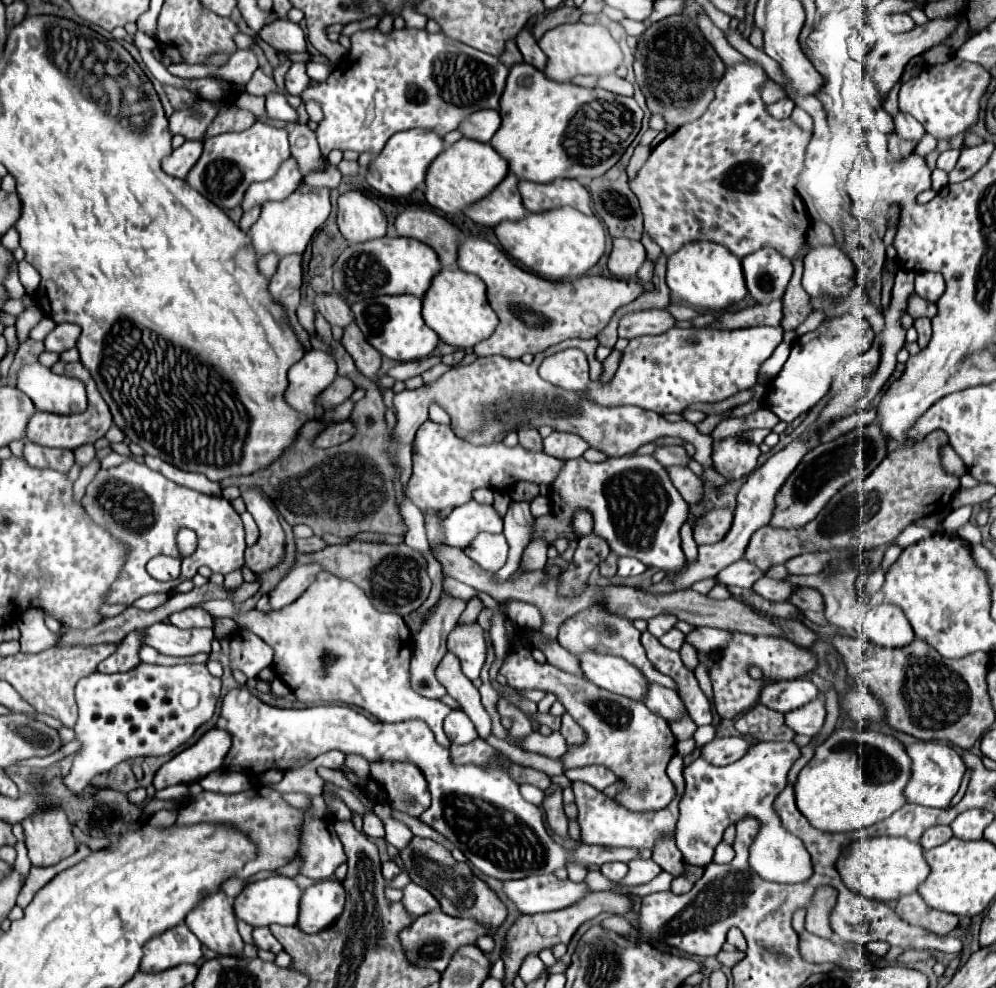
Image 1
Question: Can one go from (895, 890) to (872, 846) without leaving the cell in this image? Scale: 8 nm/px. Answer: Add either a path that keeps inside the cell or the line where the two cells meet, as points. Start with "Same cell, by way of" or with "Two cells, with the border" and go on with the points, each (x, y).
Same cell, by way of (891, 867), (887, 858)

